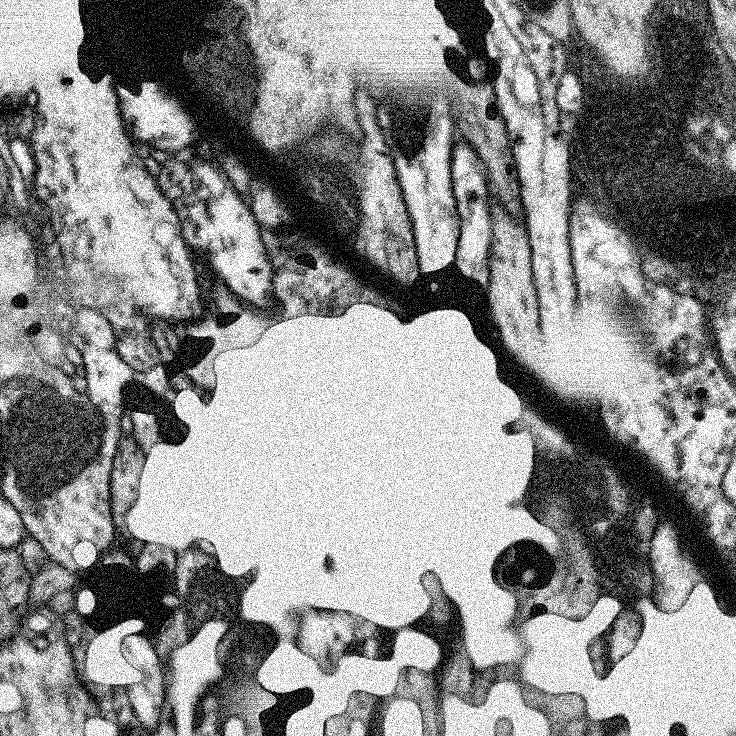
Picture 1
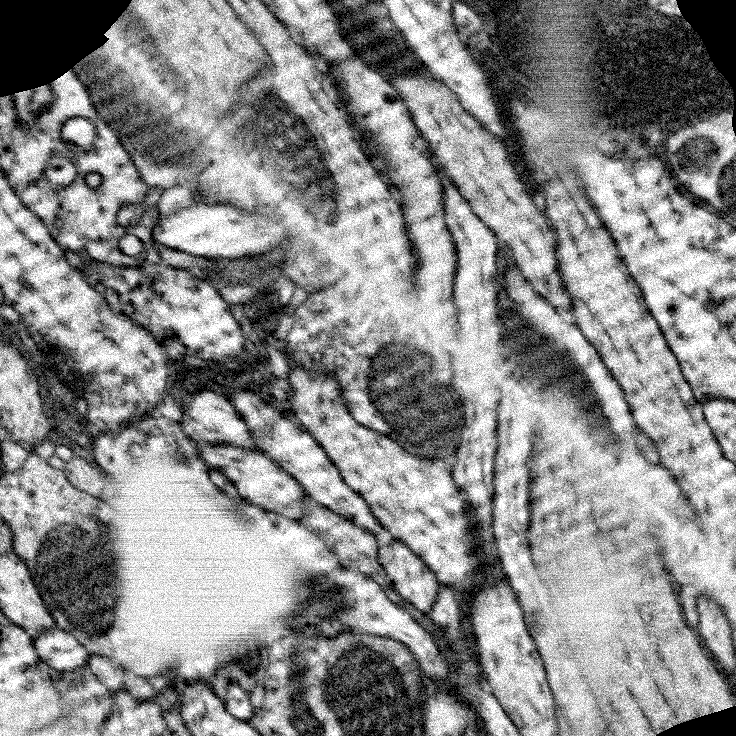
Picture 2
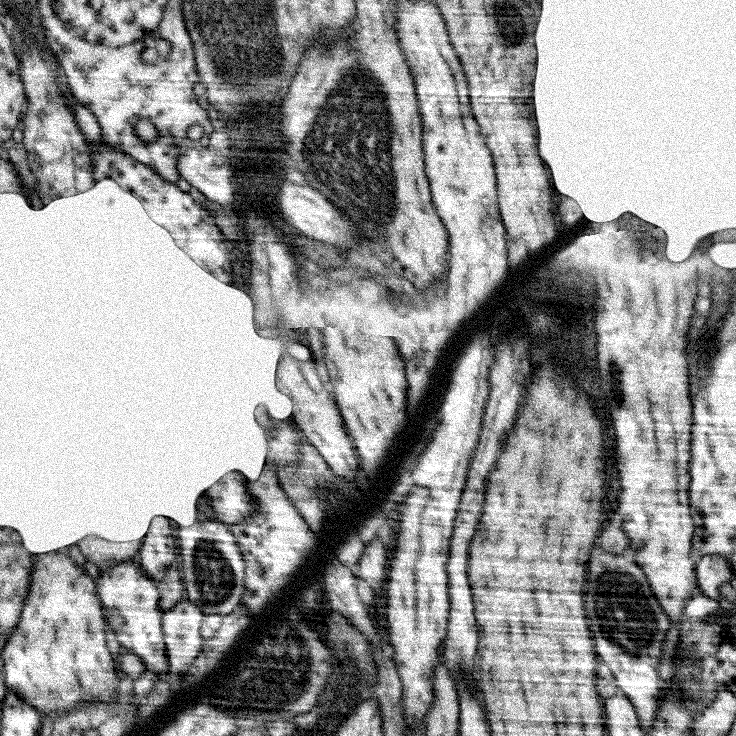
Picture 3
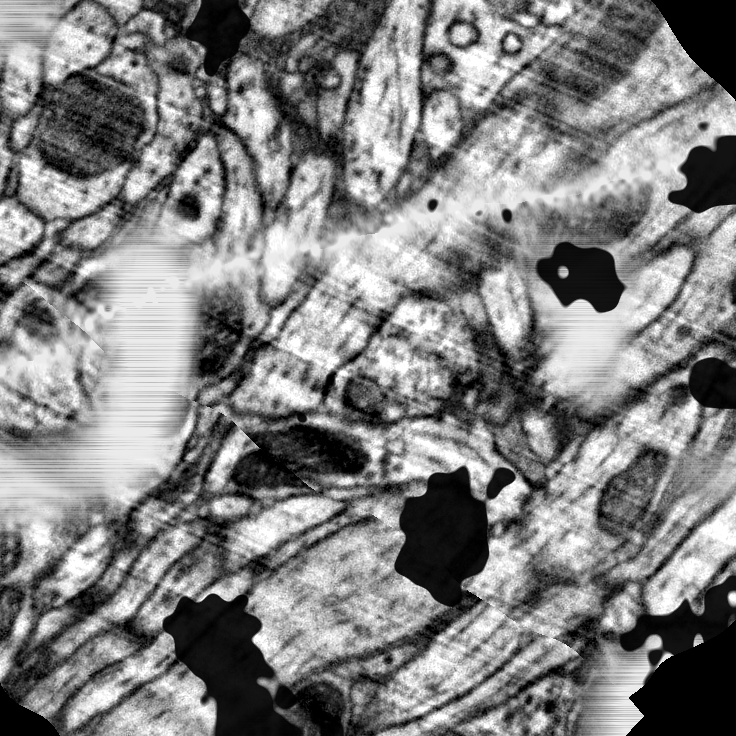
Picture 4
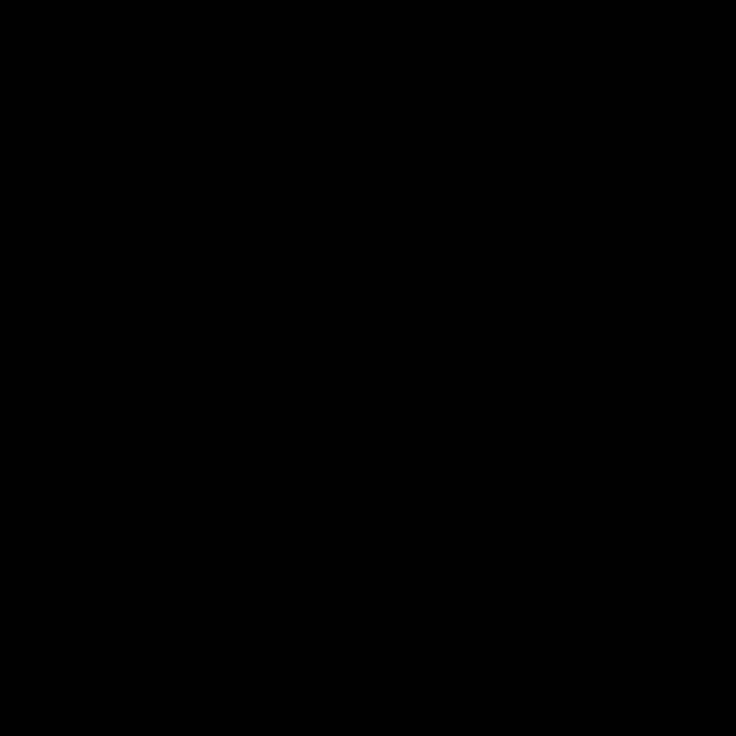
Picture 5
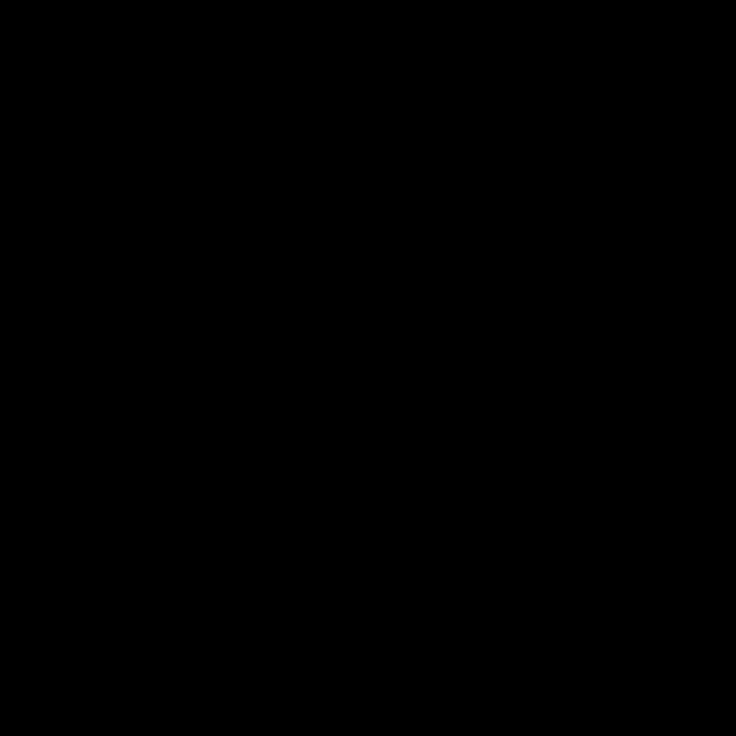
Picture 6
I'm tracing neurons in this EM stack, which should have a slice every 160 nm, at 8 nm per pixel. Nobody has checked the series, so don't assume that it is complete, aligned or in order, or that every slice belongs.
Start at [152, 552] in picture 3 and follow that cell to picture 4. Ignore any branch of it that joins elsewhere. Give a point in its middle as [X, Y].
[94, 232]

